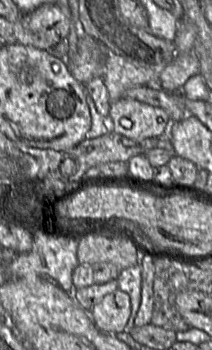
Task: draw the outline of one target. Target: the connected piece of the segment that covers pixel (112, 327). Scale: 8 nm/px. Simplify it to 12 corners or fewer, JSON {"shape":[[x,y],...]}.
{"shape":[[120,289],[105,295],[90,310],[106,334],[124,331],[130,297]]}

